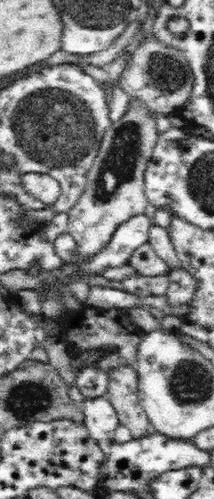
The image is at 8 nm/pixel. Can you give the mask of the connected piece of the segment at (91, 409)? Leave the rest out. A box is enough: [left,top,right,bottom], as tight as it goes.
[82,394,119,445]

